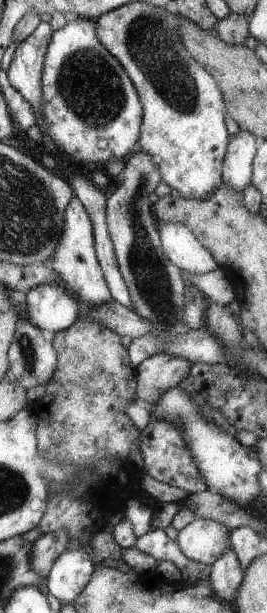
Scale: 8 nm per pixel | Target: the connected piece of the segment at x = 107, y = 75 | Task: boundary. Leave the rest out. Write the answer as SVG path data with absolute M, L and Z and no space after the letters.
M69 17L67 24L60 28L60 30L57 30L55 35L52 36L52 42L47 48L47 56L44 59L44 68L42 68L42 128L44 128L44 134L56 144L58 152L65 158L68 158L72 164L94 164L94 162L115 160L114 158L121 160L135 150L135 146L139 143L143 108L140 97L130 79L126 76L126 71L122 68L120 61L116 60L116 57L112 56L99 40L98 25L95 23L95 20Z

